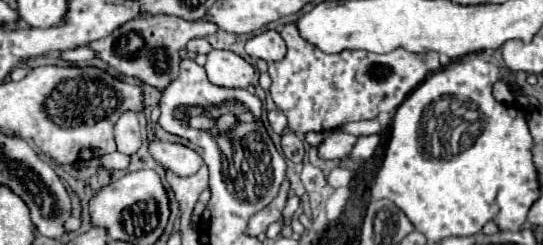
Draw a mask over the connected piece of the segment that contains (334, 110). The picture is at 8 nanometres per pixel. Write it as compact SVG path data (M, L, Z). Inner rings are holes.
M294 28L282 32L282 38L288 46L288 54L284 60L268 64L272 78L270 96L288 118L288 130L296 134L328 132L346 122L372 120L382 112L392 114L428 74L440 68L436 52L412 54L396 50L390 54L368 54L364 50L346 50L340 54L324 54L302 40ZM376 64L390 70L384 78L378 78L378 84L370 74Z

